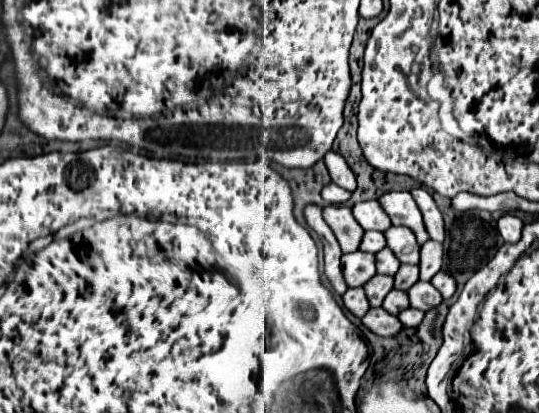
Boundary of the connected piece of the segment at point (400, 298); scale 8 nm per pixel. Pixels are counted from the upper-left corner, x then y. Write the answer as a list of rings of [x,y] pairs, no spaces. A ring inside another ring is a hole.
[[[392,289],[392,291],[386,295],[382,307],[384,307],[390,315],[398,315],[398,313],[404,311],[406,307],[410,307],[410,303],[408,303],[408,295],[406,295],[404,291]]]

